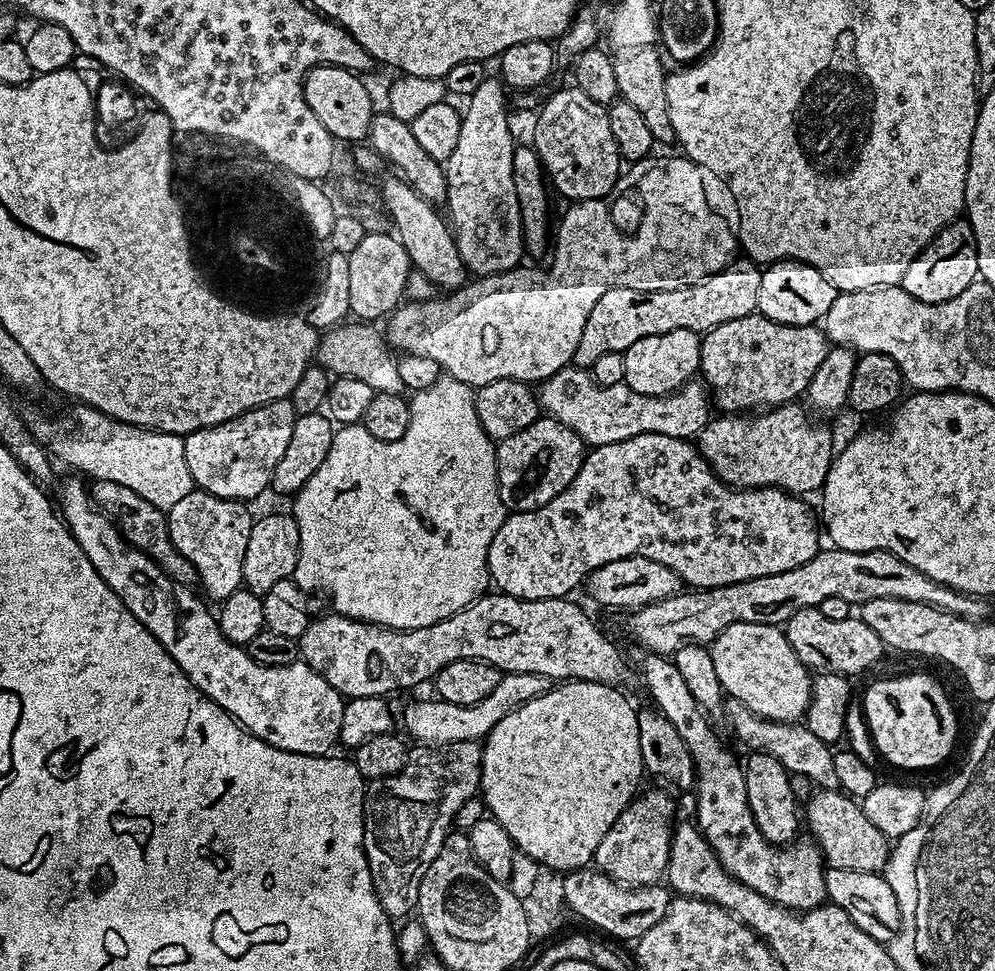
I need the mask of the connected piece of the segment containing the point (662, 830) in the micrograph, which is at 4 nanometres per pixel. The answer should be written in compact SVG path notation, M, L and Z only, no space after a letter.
M663 787L646 788L625 805L610 830L606 830L606 838L598 842L594 857L599 871L617 884L631 889L661 883L668 870L668 854L672 849L672 815L676 812L676 804L663 792Z

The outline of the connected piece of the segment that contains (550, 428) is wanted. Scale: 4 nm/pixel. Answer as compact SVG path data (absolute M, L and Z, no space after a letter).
M551 418L535 420L526 430L496 444L498 490L509 513L533 512L562 494L578 474L586 455L584 440L574 430Z

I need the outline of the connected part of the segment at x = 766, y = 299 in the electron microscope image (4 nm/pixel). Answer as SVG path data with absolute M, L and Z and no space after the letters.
M778 260L762 271L762 287L758 289L758 312L759 315L770 318L779 324L816 324L823 321L826 310L834 306L834 298L838 295L836 287L814 266L801 264L799 260Z

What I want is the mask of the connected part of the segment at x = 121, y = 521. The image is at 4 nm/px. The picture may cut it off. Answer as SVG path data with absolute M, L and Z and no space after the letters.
M92 480L90 495L93 504L115 524L127 544L133 544L138 550L145 552L177 584L184 586L189 583L188 579L190 581L193 579L192 563L176 549L174 542L168 537L168 517L165 509L150 506L146 498L134 494L134 490L126 486L118 486L118 482Z

